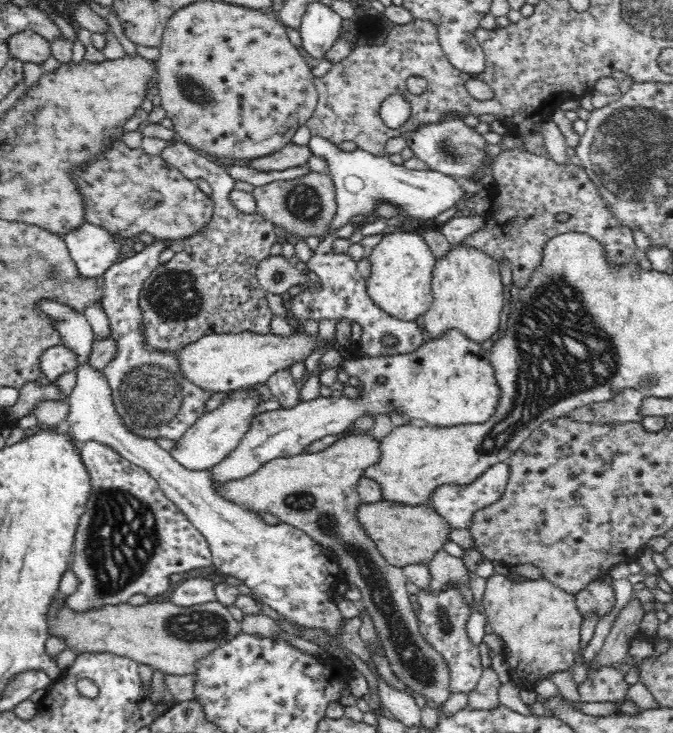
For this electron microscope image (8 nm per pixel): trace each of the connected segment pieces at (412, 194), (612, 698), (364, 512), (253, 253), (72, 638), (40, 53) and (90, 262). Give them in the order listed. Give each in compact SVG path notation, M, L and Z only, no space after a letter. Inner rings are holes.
M312 135L307 147L312 155L326 162L326 171L335 186L337 213L332 221L330 233L346 224L352 216L375 216L375 210L380 205L392 205L410 218L432 220L444 210L455 207L464 198L464 190L460 184L451 176L438 171L409 170L394 164L388 156L376 156L362 149L344 151L340 143L326 140L321 136Z
M590 660L586 678L577 684L580 700L584 702L620 702L632 684L626 682L627 668L613 664L595 664Z
M382 500L372 505L361 504L358 519L374 539L382 556L400 568L413 564L428 565L438 551L444 551L444 544L452 541L449 534L454 530L429 506L399 506Z
M176 138L160 152L160 157L180 170L186 178L194 181L200 177L209 181L213 190L214 210L210 222L200 232L183 239L182 252L175 253L168 262L158 265L144 281L139 294L144 340L158 350L174 352L206 334L238 334L246 331L263 335L270 333L272 310L266 301L267 292L256 279L255 270L258 262L270 254L270 246L276 244L275 224L258 212L244 214L235 207L230 200L235 179L220 161Z
M62 593L56 596L47 621L49 634L63 636L70 644L70 650L124 655L168 675L194 675L201 658L242 633L241 623L218 600L191 607L173 606L170 601L148 602L142 606L130 606L126 602L85 613L72 613L70 609L58 609L63 598Z
M24 30L10 36L8 42L9 58L18 59L34 64L43 64L53 54L51 54L50 41L38 35L35 31Z
M83 223L68 231L62 235L62 241L66 243L82 279L102 277L106 268L110 268L120 254L116 237L90 223Z

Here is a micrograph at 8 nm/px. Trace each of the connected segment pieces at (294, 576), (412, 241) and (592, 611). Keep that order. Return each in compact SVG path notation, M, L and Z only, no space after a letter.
M42 298L34 305L52 319L60 335L60 344L76 353L76 381L69 394L69 414L61 431L78 444L98 442L108 446L157 480L164 494L207 540L214 566L220 572L243 580L259 602L295 624L340 634L342 613L333 596L346 578L335 555L295 526L282 522L276 525L264 523L253 512L218 494L207 471L184 468L154 439L134 434L118 416L108 379L89 363L95 336L85 314L51 298Z
M418 232L385 234L381 242L373 247L369 261L372 272L366 281L366 288L370 298L384 312L394 318L412 322L430 308L434 300L431 280L437 258Z
M596 579L590 582L584 590L575 593L574 601L582 615L582 620L596 617L597 624L613 611L616 604L616 593L610 581Z

